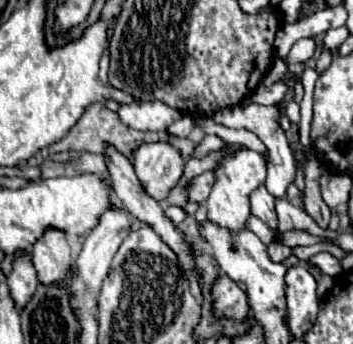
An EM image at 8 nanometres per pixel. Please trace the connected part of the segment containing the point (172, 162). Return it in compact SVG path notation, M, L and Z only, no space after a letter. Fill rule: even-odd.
M157 140L139 146L133 166L147 194L157 202L163 202L163 194L167 194L167 190L171 190L171 186L181 178L185 158L167 140Z

